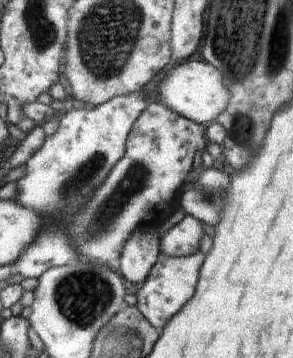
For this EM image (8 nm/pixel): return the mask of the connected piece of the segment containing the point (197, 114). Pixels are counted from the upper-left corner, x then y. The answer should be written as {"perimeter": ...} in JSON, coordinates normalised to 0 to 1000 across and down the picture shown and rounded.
{"perimeter":[[[638,168],[594,182],[594,190],[570,201],[567,223],[539,251],[556,288],[611,321],[689,346],[737,335],[788,279],[788,251],[775,243],[758,201],[713,173]]]}

